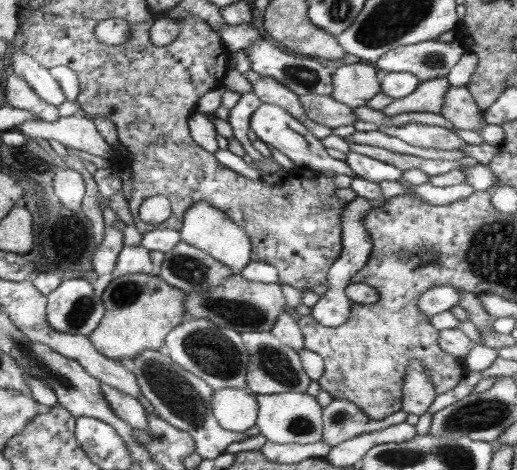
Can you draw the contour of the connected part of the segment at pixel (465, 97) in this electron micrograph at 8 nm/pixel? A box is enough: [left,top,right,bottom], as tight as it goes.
[439,86,486,131]

